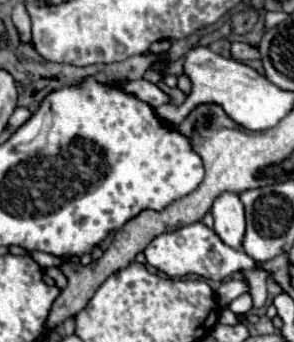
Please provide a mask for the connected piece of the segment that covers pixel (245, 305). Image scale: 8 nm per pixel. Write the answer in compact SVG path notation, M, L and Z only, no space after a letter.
M244 293L244 295L236 297L236 299L228 305L228 309L232 309L236 315L244 315L244 313L248 313L248 311L252 309L252 297L250 297L248 293Z

